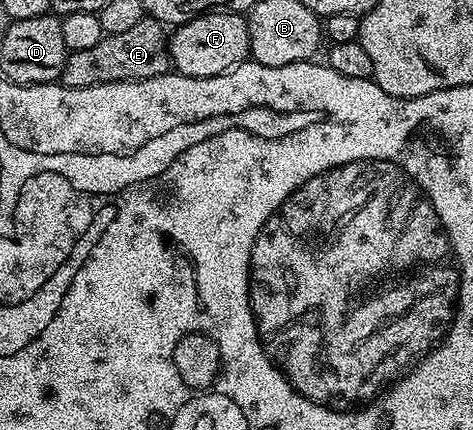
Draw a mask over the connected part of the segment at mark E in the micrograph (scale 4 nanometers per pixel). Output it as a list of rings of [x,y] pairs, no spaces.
[[[145,18],[131,30],[126,30],[126,34],[105,34],[96,45],[89,46],[86,50],[69,52],[59,83],[65,84],[67,88],[85,88],[110,82],[145,80],[165,75],[169,68],[165,25],[158,20]]]

